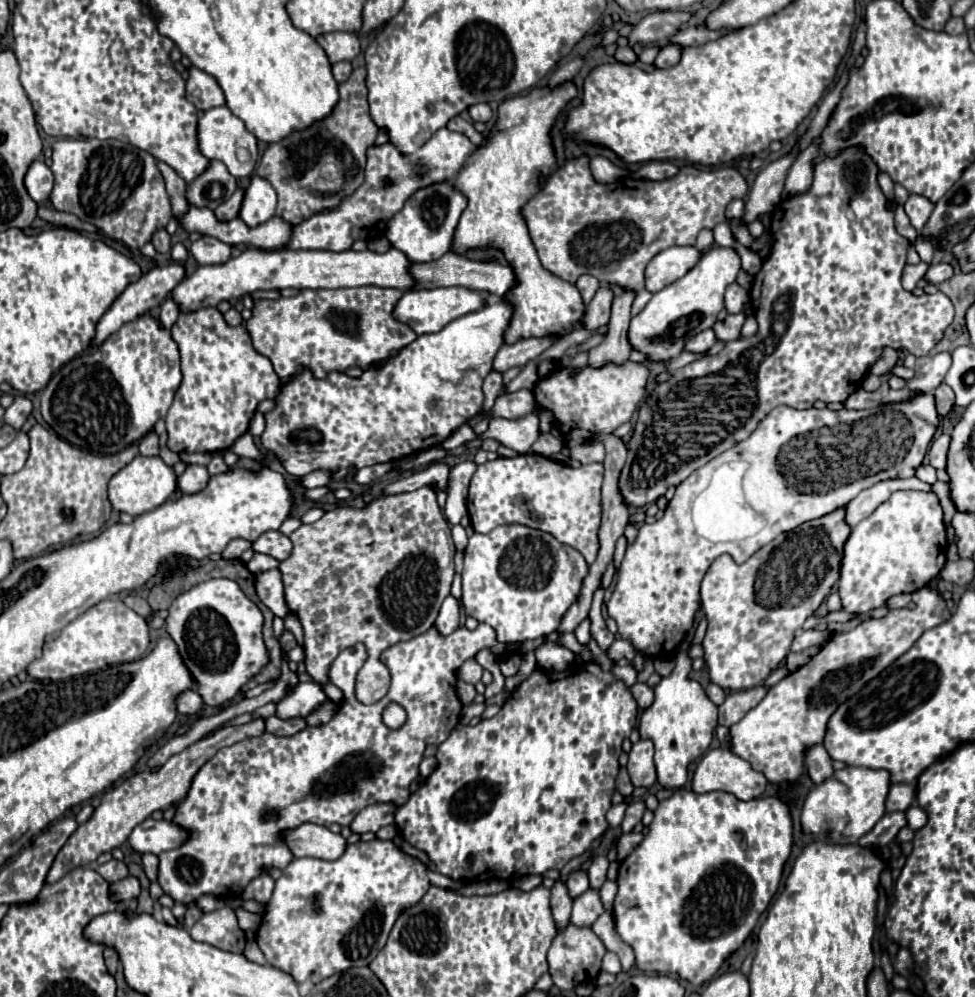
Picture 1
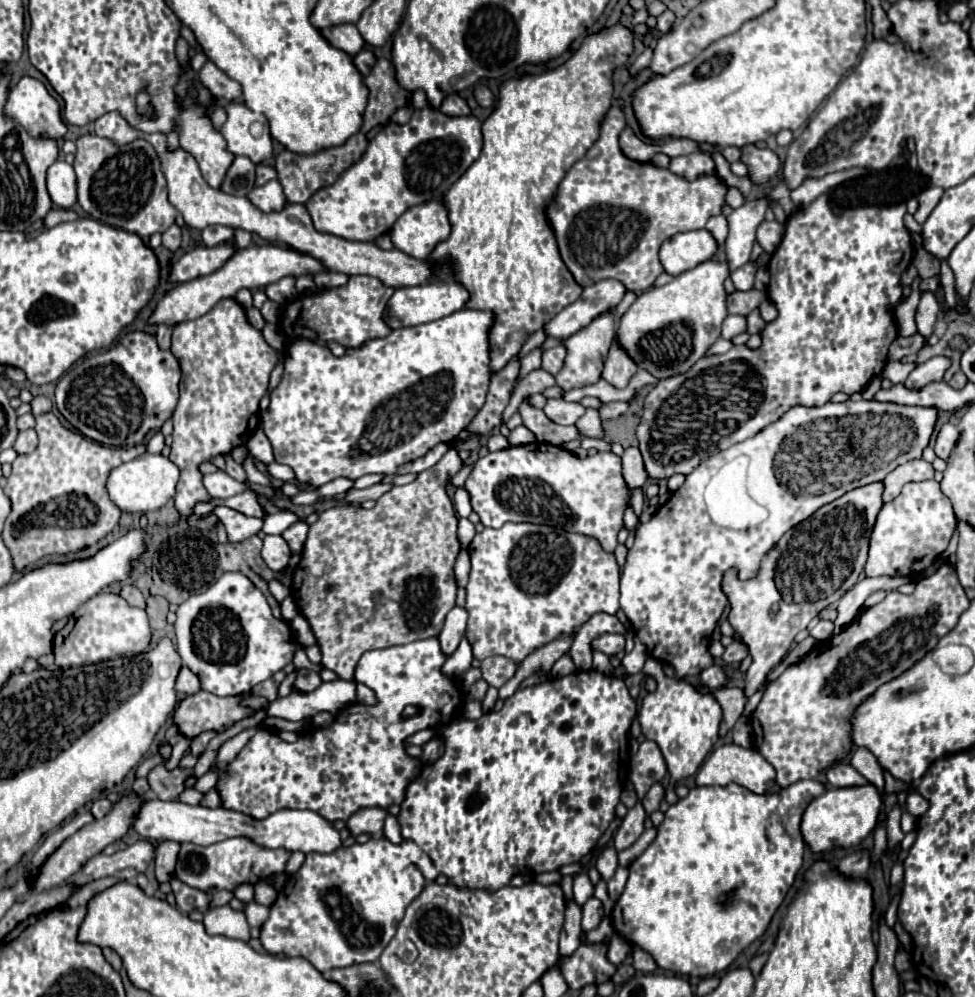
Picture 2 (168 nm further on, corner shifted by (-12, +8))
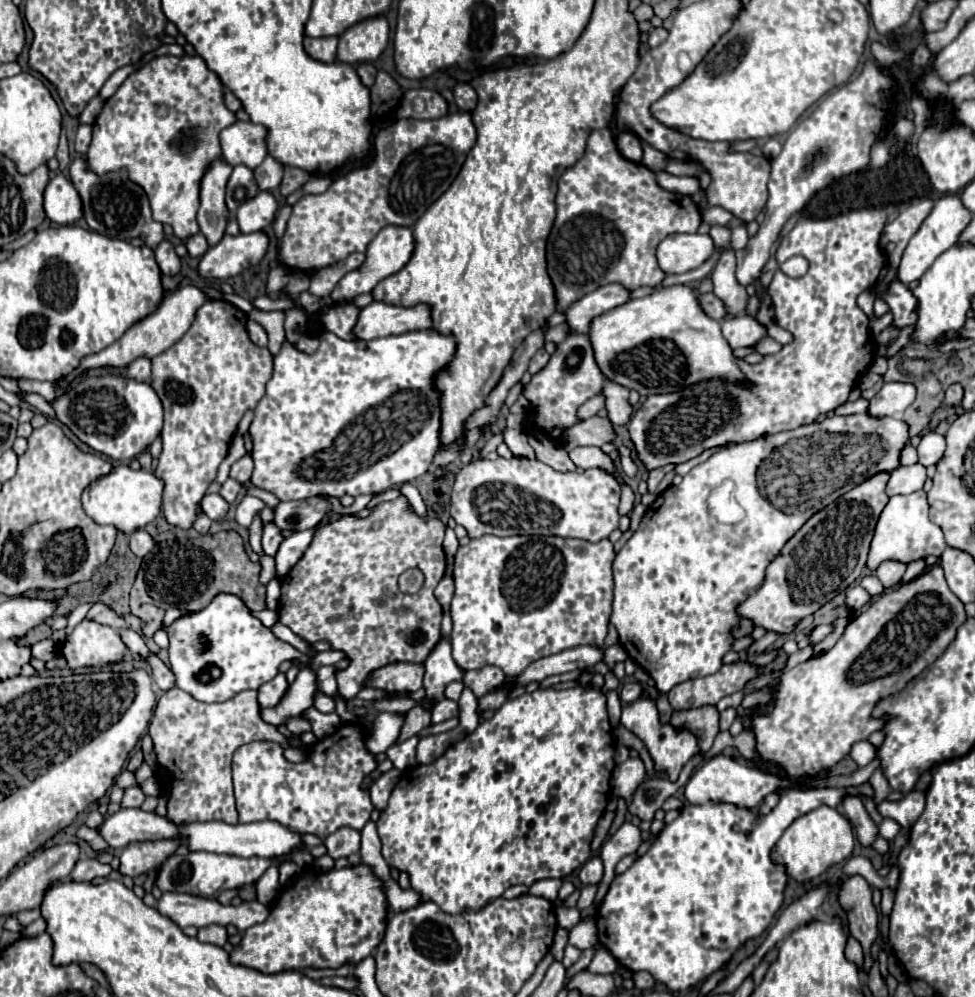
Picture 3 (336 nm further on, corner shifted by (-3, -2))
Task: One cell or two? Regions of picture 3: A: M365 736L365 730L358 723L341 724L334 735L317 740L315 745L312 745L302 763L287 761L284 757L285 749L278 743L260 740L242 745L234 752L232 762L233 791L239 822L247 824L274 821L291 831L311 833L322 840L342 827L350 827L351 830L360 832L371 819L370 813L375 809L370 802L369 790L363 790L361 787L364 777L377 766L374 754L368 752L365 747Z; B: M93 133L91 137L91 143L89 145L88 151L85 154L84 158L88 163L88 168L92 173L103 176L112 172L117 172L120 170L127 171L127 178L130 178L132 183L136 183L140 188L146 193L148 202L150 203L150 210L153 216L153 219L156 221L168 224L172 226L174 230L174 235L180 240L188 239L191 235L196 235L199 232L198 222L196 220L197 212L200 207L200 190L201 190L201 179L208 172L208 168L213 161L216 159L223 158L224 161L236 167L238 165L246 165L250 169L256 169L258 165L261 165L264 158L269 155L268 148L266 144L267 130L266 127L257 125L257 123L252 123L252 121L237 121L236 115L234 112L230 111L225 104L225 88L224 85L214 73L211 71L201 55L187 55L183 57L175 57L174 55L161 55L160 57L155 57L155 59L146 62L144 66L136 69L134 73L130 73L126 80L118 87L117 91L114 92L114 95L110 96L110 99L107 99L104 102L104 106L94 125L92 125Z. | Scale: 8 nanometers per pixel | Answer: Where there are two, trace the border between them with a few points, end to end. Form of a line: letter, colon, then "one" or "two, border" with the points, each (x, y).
A: one
B: two, border (236, 120), (219, 133), (221, 157)

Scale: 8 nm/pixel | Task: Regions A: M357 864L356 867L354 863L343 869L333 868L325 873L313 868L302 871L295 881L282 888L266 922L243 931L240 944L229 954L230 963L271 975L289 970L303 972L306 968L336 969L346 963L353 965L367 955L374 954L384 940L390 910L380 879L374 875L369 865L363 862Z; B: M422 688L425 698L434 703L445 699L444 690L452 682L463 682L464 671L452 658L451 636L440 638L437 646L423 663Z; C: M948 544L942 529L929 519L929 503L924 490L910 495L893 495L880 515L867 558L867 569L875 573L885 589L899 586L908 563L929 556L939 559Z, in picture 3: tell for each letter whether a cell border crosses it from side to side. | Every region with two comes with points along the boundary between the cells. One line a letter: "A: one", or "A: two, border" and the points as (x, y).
A: one
B: one
C: two, border (907, 564), (902, 560), (887, 559), (883, 560), (875, 568), (875, 572)

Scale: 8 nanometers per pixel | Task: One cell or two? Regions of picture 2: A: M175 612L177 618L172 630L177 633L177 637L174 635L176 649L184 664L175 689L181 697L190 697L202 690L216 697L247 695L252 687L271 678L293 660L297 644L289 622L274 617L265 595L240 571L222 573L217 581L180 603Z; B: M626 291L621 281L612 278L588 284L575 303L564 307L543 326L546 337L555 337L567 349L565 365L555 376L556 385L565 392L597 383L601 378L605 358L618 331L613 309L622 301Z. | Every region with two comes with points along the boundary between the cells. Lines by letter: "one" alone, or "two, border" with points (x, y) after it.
A: two, border (184, 666), (198, 678), (202, 689)
B: two, border (612, 310), (607, 310), (595, 316), (583, 328), (571, 334), (563, 342)

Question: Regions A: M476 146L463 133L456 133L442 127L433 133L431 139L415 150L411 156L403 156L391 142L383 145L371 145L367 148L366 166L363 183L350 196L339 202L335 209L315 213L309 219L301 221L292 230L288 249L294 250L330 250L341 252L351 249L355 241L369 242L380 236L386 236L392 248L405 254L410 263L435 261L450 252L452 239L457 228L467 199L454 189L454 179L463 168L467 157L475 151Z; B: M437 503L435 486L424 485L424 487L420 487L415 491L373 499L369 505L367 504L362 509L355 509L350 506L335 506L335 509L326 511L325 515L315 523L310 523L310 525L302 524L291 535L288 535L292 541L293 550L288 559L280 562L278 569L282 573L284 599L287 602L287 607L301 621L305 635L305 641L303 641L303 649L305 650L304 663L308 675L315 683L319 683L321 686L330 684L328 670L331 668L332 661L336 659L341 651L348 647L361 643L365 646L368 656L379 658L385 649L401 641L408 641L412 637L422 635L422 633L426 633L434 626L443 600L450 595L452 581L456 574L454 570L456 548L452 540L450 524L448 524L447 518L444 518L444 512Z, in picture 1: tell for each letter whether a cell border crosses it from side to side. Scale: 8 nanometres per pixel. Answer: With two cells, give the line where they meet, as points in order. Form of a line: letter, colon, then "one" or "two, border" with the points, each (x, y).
A: two, border (453, 182), (444, 180), (415, 191), (385, 224), (385, 234)
B: one

